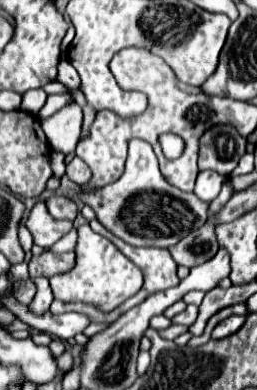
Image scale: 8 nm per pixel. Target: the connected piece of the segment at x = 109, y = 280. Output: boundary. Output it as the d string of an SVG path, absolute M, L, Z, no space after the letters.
M87 223L81 225L77 231L79 231L79 241L75 247L77 263L69 273L55 275L49 279L53 295L55 299L61 299L61 301L93 303L93 305L99 305L103 311L115 309L115 305L121 305L125 299L129 299L141 289L143 273L109 239L91 231Z

